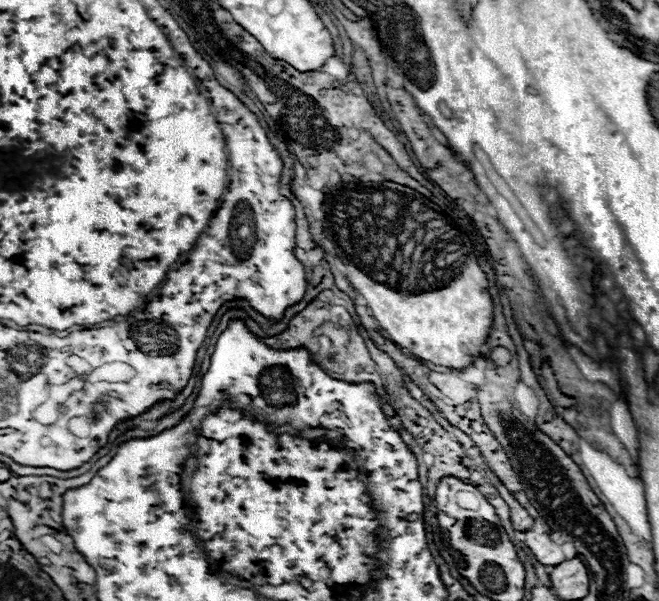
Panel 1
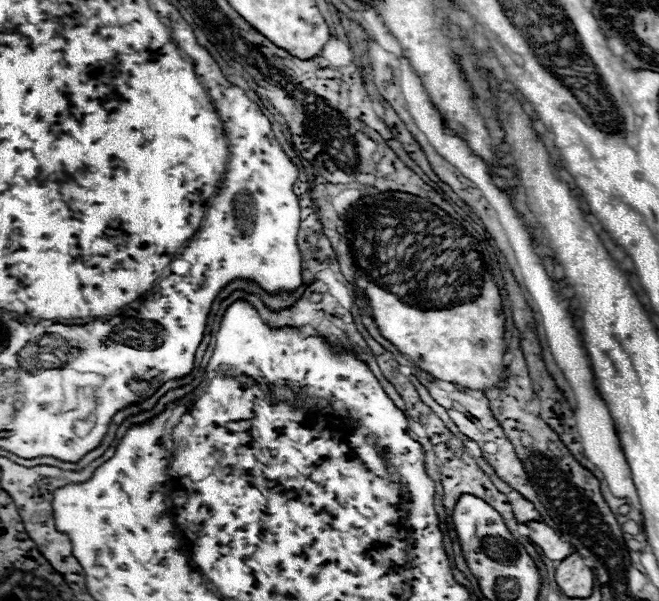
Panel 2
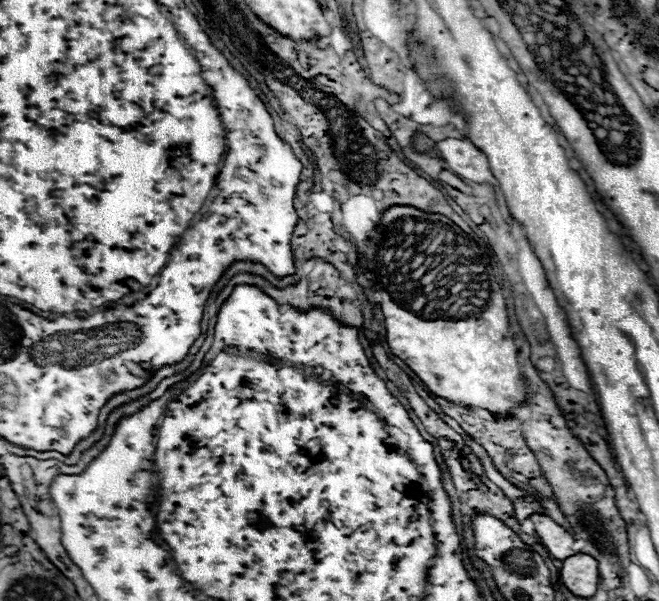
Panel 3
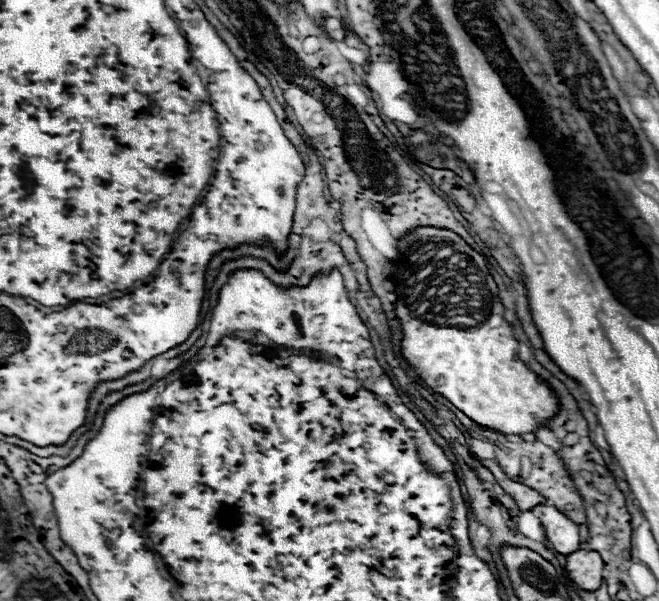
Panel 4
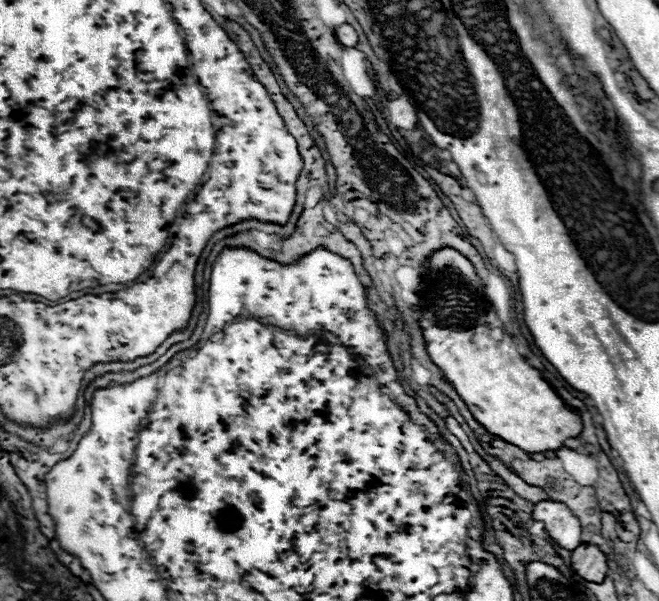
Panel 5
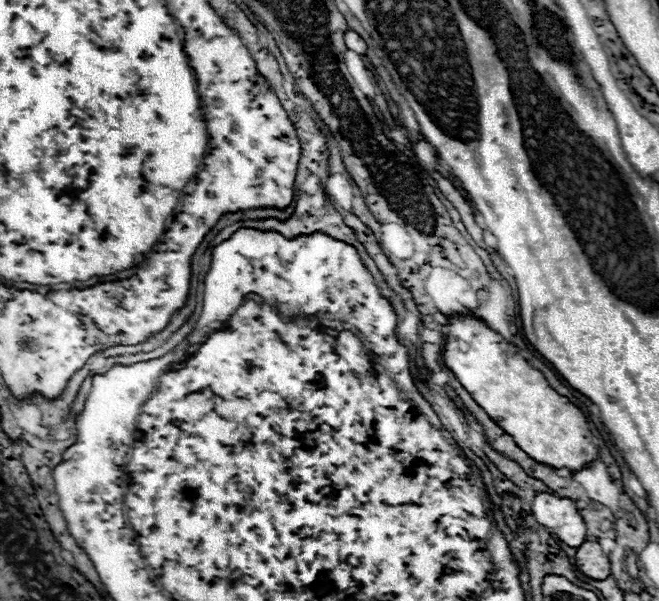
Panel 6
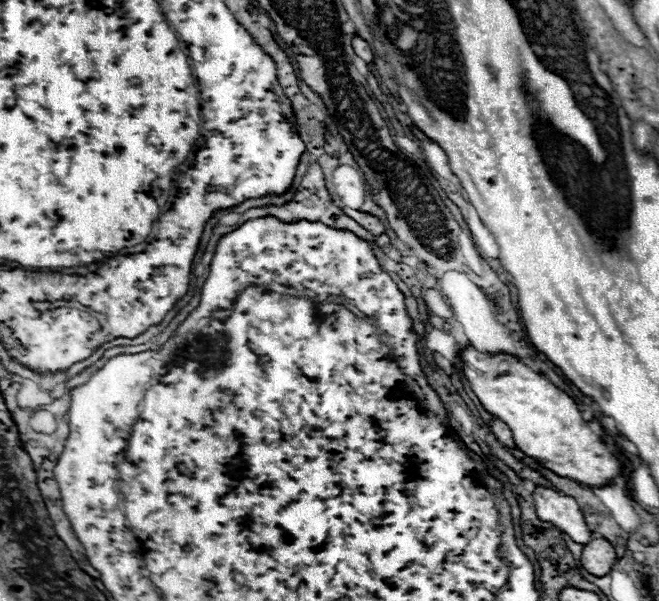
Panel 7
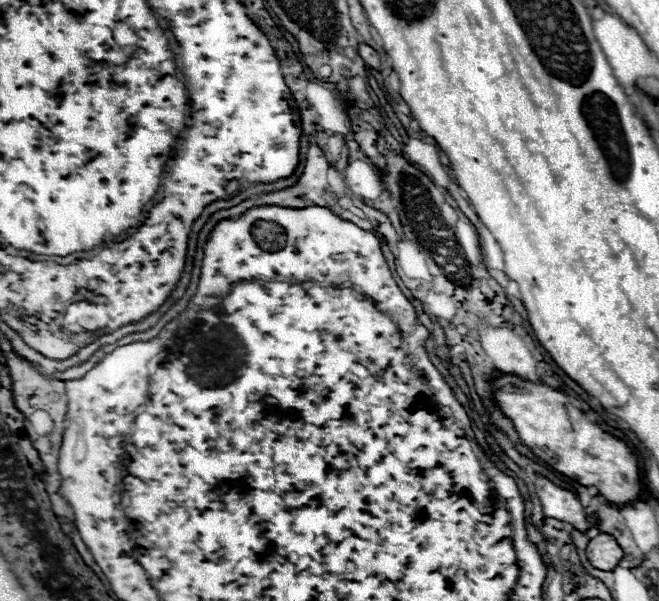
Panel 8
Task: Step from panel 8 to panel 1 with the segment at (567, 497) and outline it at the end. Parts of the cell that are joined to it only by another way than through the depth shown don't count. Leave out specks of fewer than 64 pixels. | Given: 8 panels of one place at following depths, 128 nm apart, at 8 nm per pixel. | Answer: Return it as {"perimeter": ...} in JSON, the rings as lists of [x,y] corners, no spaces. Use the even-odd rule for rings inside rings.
{"perimeter":[[[526,532],[524,544],[532,550],[536,560],[542,562],[544,566],[556,566],[556,564],[562,564],[564,560],[577,556],[577,551],[572,543],[556,544],[546,534]]]}

